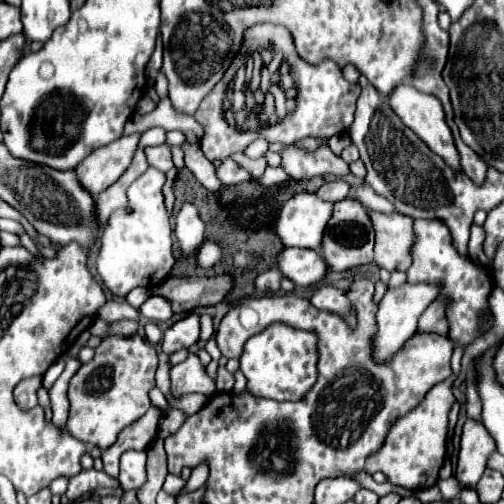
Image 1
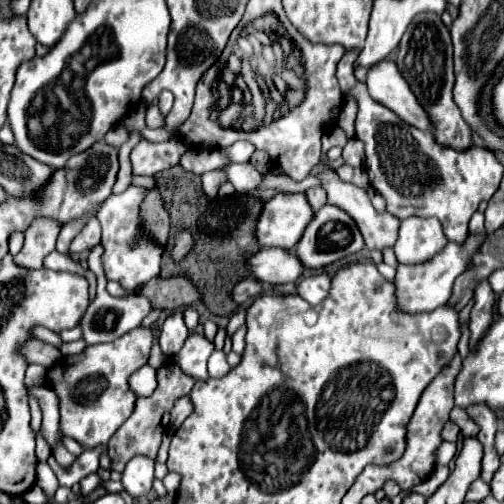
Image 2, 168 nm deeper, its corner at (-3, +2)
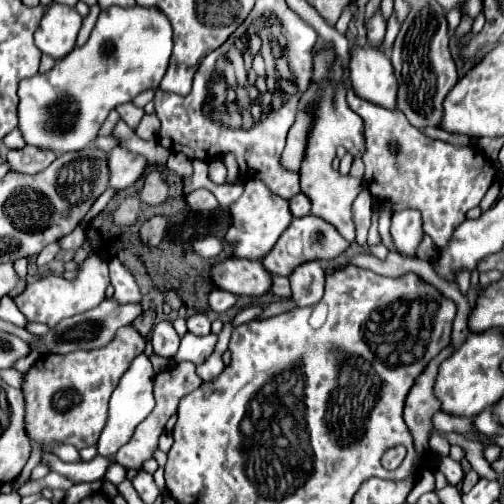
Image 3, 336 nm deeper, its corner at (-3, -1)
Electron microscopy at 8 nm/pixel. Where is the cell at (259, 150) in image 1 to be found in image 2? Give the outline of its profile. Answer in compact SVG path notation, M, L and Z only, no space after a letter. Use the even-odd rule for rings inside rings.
M237 141L223 151L229 155L229 159L233 159L233 163L247 163L255 151L255 145L247 143L247 141Z

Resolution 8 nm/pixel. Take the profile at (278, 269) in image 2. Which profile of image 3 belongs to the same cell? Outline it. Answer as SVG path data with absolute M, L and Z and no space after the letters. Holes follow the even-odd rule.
M221 260L211 268L209 278L217 290L227 290L235 296L261 296L271 290L271 274L259 260Z

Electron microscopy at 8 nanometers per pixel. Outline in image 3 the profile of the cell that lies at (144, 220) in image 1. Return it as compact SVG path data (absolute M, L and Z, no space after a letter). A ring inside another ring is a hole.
M113 258L109 262L109 276L111 276L111 284L115 288L115 292L111 296L113 300L119 300L119 304L139 304L141 302L141 292L135 284L135 278L117 258Z

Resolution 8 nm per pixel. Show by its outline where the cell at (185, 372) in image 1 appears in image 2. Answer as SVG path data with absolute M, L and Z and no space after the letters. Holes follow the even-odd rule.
M191 333L183 345L183 349L173 357L175 363L183 369L183 373L189 373L189 377L195 377L197 381L207 381L207 361L213 353L213 343L209 343L201 333Z

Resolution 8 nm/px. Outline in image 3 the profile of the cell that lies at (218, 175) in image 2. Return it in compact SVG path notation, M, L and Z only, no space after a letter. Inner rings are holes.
M207 188L193 190L191 194L185 196L185 202L193 212L211 212L217 208L217 200Z

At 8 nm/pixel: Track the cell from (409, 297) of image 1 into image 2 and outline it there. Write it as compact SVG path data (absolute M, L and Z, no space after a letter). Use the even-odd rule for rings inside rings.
M469 235L465 245L457 245L457 243L447 243L447 247L443 249L443 253L435 255L431 261L423 263L423 265L399 265L397 269L397 277L395 277L395 299L397 299L397 309L401 313L407 315L415 315L415 313L429 313L435 311L437 307L443 307L449 297L451 297L451 289L453 289L453 281L465 271L467 261L471 259L471 255L477 251L477 247L483 243L483 237L475 237Z

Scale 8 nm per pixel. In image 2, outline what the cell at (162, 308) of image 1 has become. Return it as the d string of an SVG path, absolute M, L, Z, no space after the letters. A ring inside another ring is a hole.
M91 265L93 273L97 275L97 297L95 301L89 305L87 313L81 319L81 327L83 327L83 339L87 341L87 345L97 345L97 343L107 343L107 341L115 341L117 337L121 337L123 333L139 327L139 323L153 311L153 305L147 297L143 295L131 295L131 297L111 297L105 291L105 275L97 265Z

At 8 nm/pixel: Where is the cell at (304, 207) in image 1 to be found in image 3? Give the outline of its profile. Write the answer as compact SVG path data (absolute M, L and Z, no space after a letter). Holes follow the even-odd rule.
M259 180L245 182L243 196L237 202L233 202L227 208L227 212L229 212L229 218L231 218L231 224L227 228L225 240L233 246L233 256L235 258L247 258L247 260L259 260L259 258L263 258L275 246L277 238L283 234L283 230L293 220L293 216L289 212L287 200L281 198L281 196L275 196Z

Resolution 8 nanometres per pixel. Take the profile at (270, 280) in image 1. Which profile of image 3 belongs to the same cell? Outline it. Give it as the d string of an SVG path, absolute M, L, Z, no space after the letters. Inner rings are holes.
M213 290L213 292L209 294L209 308L211 308L213 312L217 312L217 314L229 310L235 302L237 302L237 298L235 298L233 294L229 294L229 292Z

